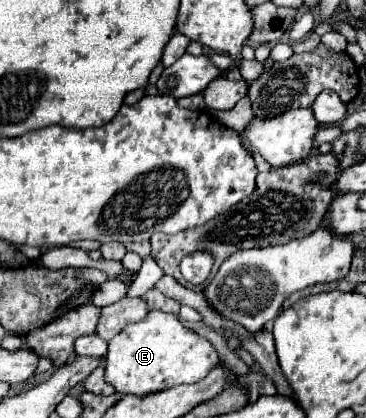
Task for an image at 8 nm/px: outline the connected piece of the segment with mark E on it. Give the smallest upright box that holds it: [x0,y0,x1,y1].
[105,312,219,396]

